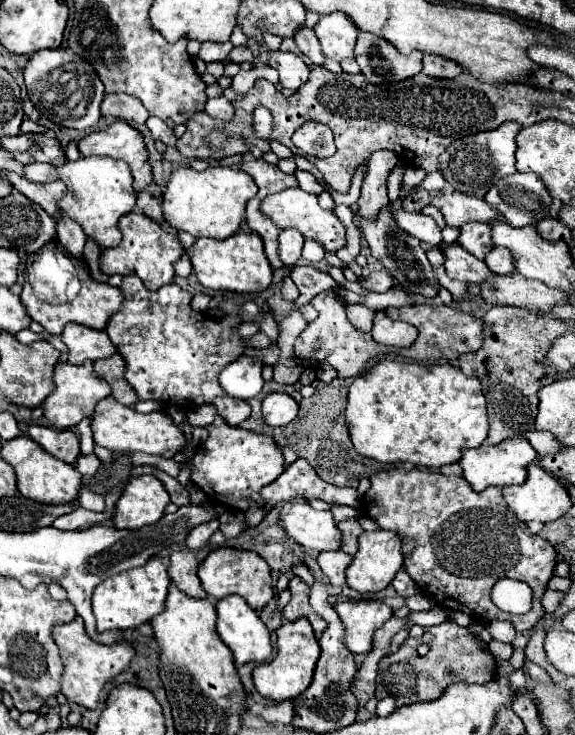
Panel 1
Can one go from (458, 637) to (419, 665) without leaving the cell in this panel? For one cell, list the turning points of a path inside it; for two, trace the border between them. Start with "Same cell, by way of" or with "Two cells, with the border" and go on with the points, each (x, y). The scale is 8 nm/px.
Same cell, by way of (444, 662)

